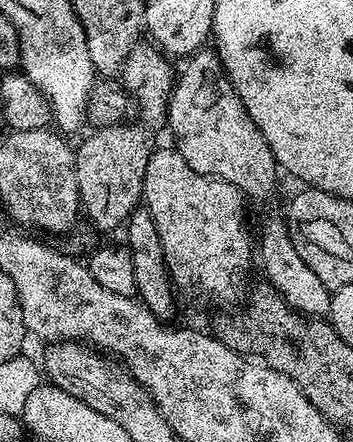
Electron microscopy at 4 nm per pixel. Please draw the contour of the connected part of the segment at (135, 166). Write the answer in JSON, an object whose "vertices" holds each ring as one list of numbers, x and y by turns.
{"vertices":[[131,123,93,130,93,135,74,151,80,205,97,232,123,228,128,216,142,203,146,165,154,144,148,140,148,131,142,124]]}

